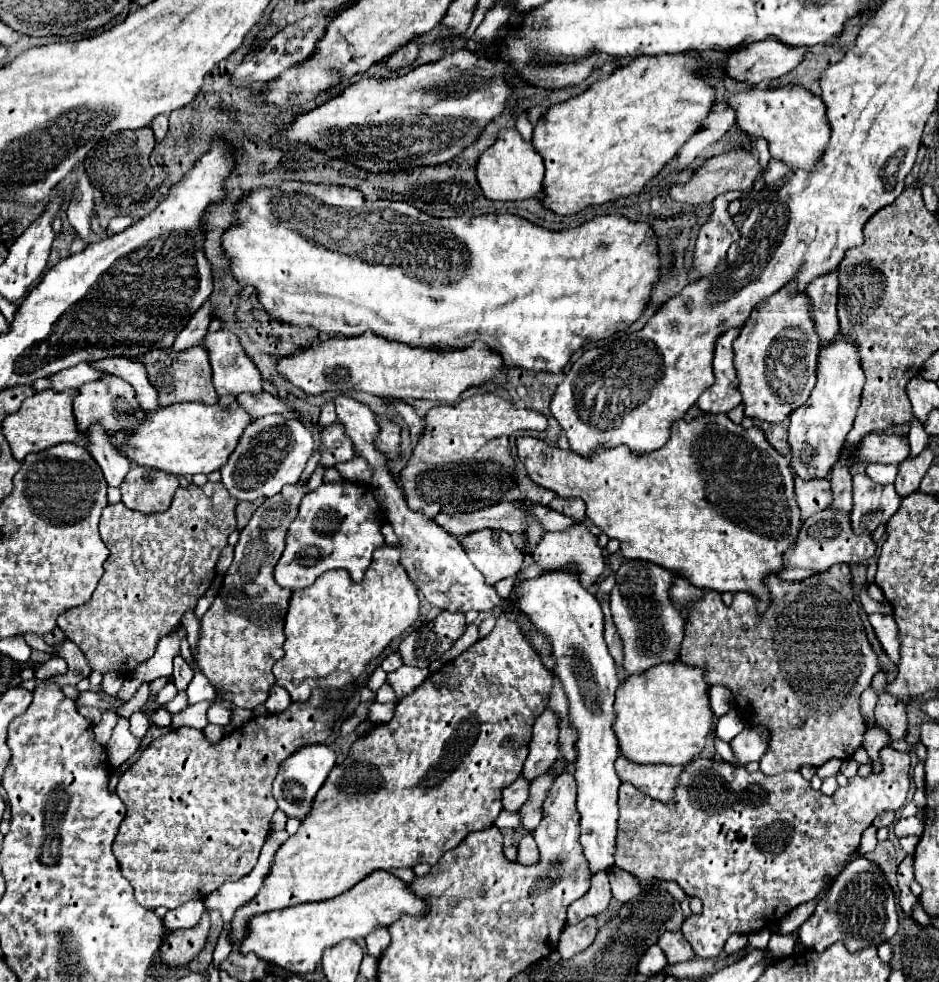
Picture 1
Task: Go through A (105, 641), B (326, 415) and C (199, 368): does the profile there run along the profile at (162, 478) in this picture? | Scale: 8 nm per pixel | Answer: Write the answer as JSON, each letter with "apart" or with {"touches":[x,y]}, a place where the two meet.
{"A":{"touches":[149,513]},"B":"apart","C":"apart"}

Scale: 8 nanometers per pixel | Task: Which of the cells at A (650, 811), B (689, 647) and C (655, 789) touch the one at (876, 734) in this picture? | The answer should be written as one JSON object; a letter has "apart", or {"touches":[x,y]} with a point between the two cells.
{"A":{"touches":[881,761]},"B":{"touches":[863,737]},"C":"apart"}

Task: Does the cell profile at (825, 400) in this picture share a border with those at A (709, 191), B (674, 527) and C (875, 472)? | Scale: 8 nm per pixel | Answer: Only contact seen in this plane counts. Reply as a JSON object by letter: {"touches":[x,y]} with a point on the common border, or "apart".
{"A":"apart","B":{"touches":[790,467]},"C":"apart"}

